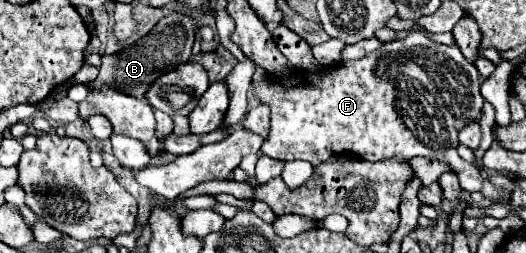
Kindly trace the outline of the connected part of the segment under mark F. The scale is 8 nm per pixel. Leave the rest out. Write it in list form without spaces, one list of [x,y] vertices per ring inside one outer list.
[[[414,31],[402,41],[382,43],[382,47],[378,47],[374,53],[358,61],[344,61],[320,73],[294,71],[294,75],[286,77],[284,81],[268,79],[264,85],[254,85],[254,95],[260,103],[270,105],[272,109],[272,127],[262,145],[264,155],[272,159],[304,159],[312,165],[320,165],[342,153],[354,153],[364,161],[406,161],[420,155],[448,163],[458,175],[460,185],[470,193],[480,191],[486,199],[498,203],[508,203],[510,199],[504,189],[484,181],[478,169],[458,155],[458,133],[466,123],[480,121],[484,97],[480,95],[480,73],[476,65],[470,63],[456,45],[440,45],[428,39],[424,33]]]

